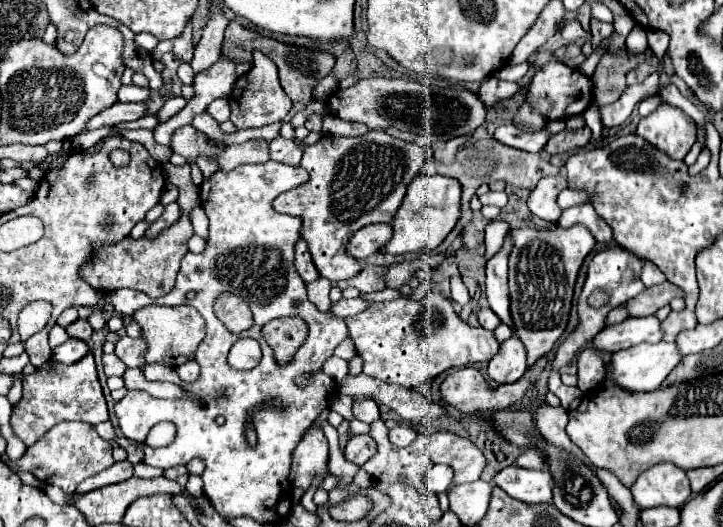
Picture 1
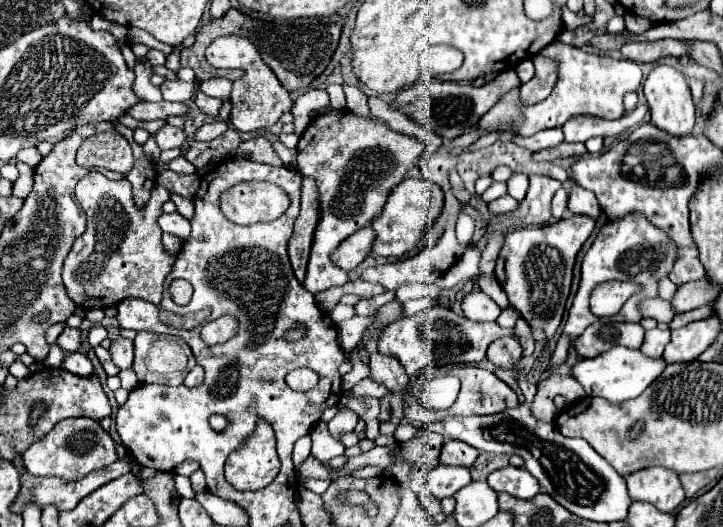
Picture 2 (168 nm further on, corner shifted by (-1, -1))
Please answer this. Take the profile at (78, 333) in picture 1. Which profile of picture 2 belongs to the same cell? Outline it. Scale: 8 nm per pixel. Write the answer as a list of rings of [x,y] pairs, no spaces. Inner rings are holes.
[[[67,327],[67,329],[59,335],[57,343],[59,343],[59,347],[63,347],[63,351],[73,353],[73,351],[77,351],[79,345],[81,345],[81,331]]]

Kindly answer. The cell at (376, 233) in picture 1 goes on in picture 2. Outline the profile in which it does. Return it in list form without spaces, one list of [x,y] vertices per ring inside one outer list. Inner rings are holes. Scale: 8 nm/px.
[[[363,227],[361,231],[349,235],[345,243],[333,253],[333,263],[337,263],[345,271],[353,271],[369,253],[375,241],[375,231],[371,227]]]

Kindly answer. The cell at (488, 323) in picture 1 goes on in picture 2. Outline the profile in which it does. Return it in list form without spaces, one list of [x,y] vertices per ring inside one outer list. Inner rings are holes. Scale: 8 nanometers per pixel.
[[[475,291],[475,293],[469,293],[465,299],[463,299],[463,313],[467,319],[473,319],[473,321],[495,321],[501,313],[499,305],[487,297],[483,291]]]

